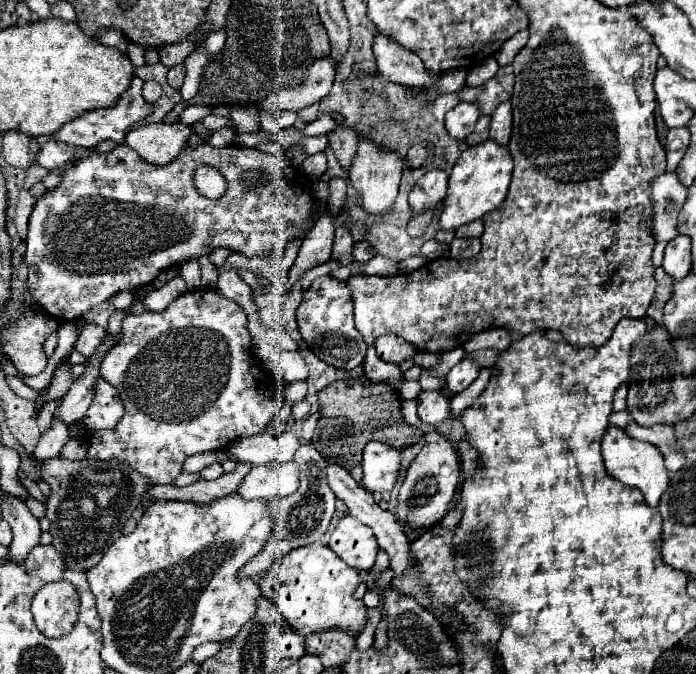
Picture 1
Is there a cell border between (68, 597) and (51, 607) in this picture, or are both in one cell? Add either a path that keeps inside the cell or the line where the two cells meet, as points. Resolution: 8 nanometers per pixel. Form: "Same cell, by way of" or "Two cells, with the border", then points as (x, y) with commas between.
Same cell, by way of (57, 593)

